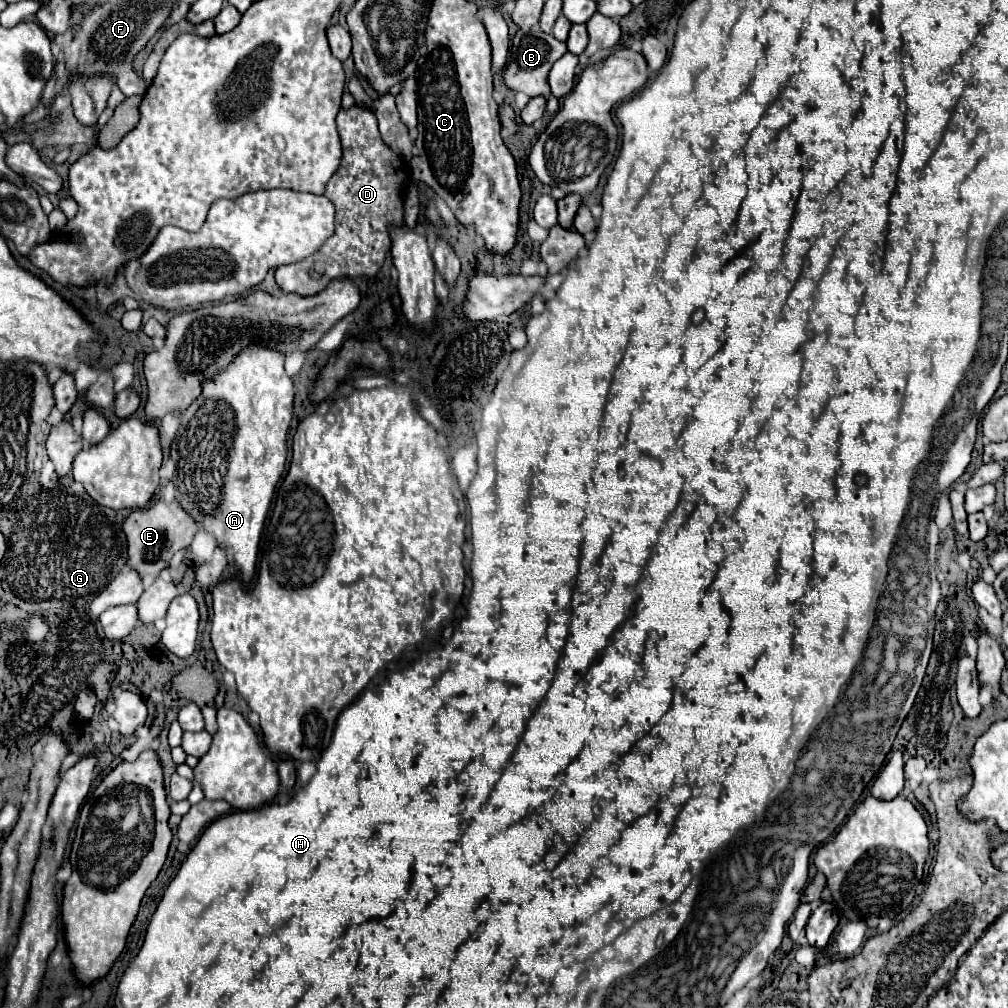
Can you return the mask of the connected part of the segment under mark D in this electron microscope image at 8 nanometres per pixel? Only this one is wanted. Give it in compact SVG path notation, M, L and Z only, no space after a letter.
M362 107L340 109L336 125L344 155L338 171L326 185L326 197L336 207L336 231L314 257L308 257L308 261L276 269L276 283L288 293L312 295L320 293L332 279L374 277L382 269L392 247L388 229L404 225L402 187L408 179L408 167L382 143L376 115Z

